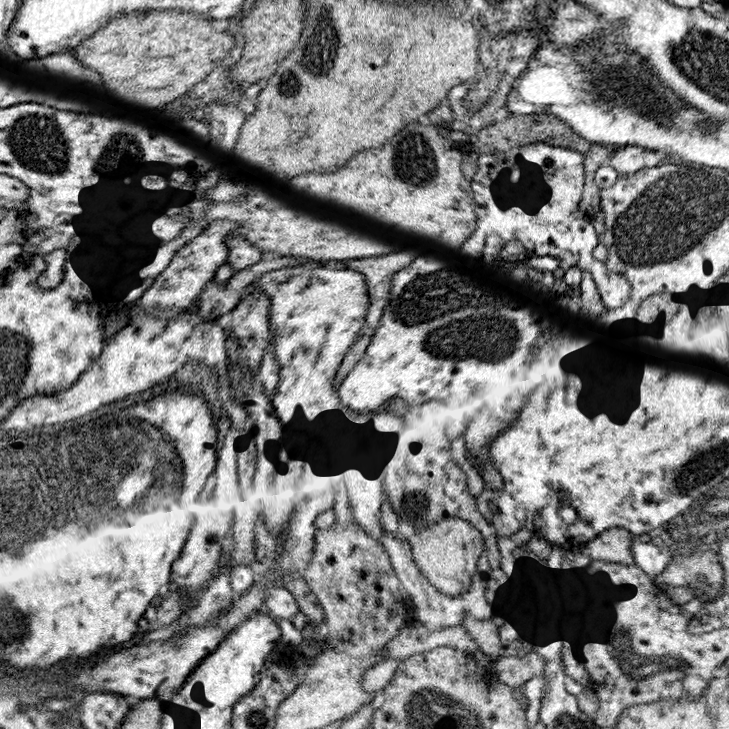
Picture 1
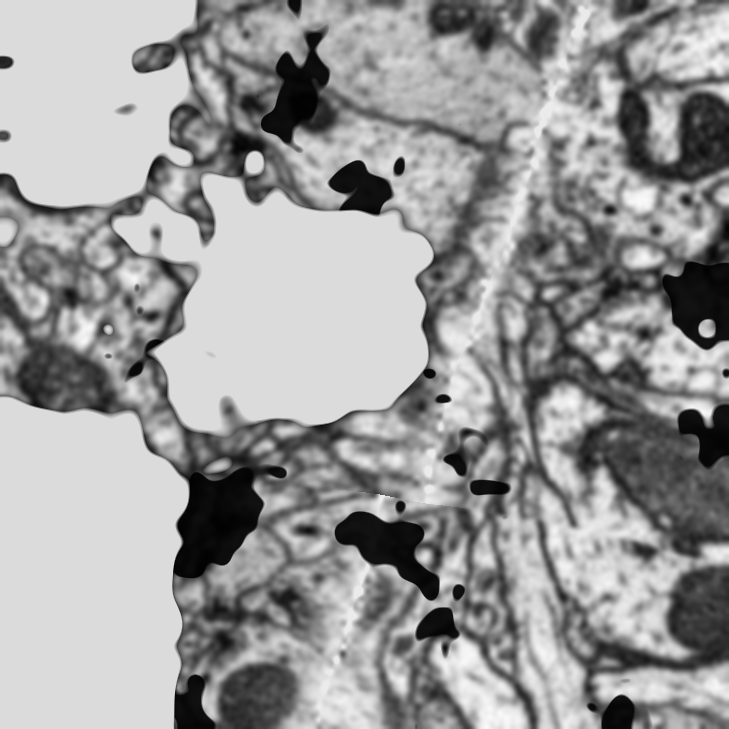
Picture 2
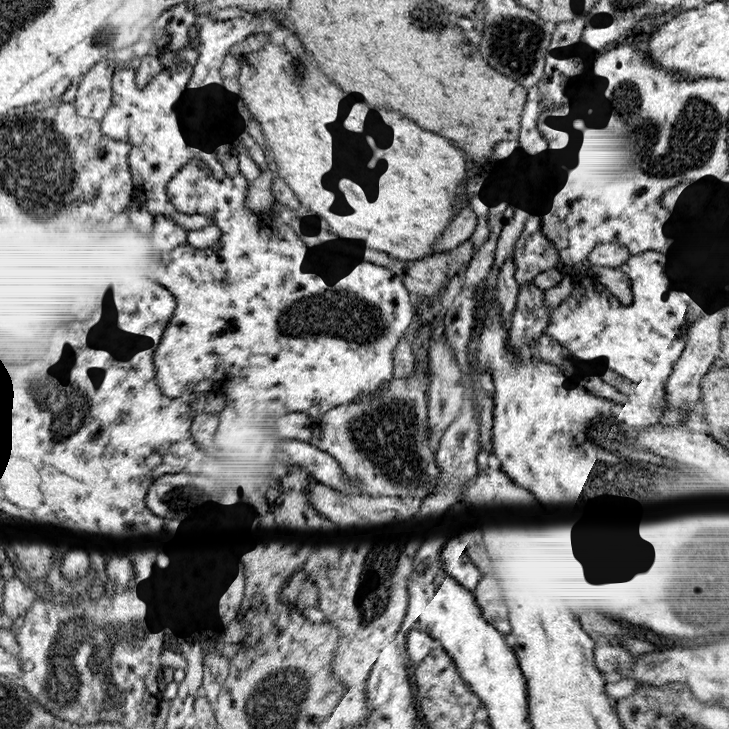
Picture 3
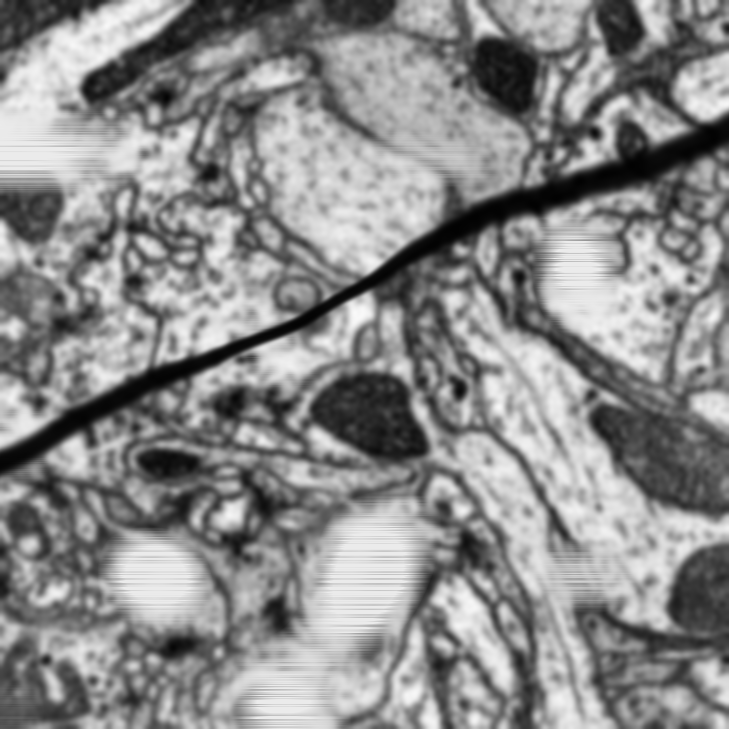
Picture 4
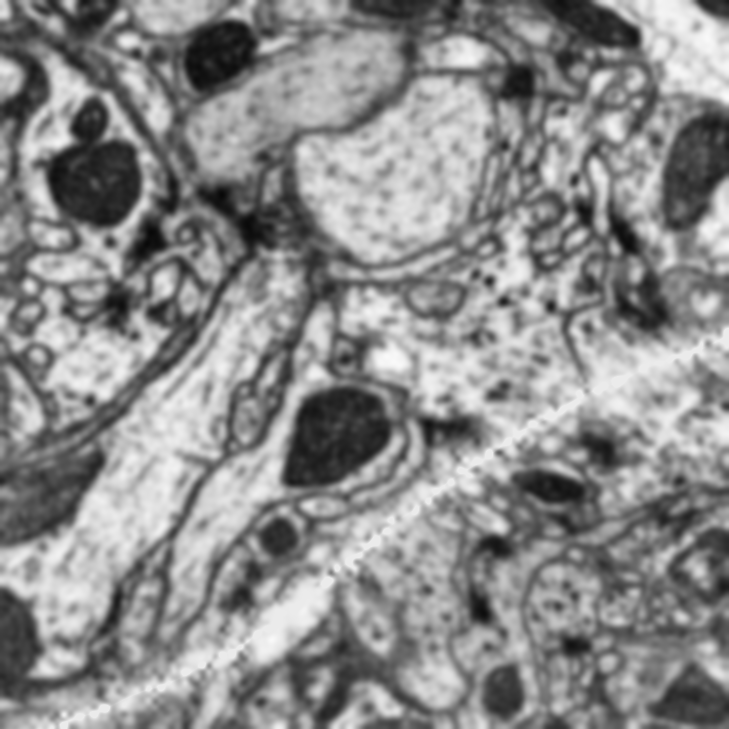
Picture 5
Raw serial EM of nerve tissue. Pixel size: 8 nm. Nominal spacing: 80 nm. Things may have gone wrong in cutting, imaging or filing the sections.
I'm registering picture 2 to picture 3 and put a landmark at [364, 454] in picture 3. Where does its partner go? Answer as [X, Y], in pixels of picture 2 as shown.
[403, 430]

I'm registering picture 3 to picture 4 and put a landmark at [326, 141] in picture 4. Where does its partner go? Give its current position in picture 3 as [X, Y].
[322, 99]

